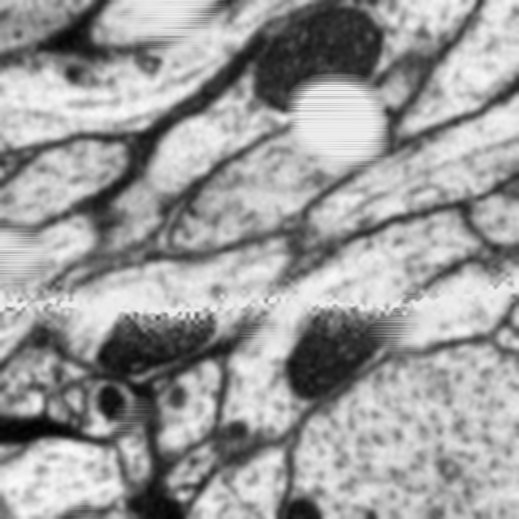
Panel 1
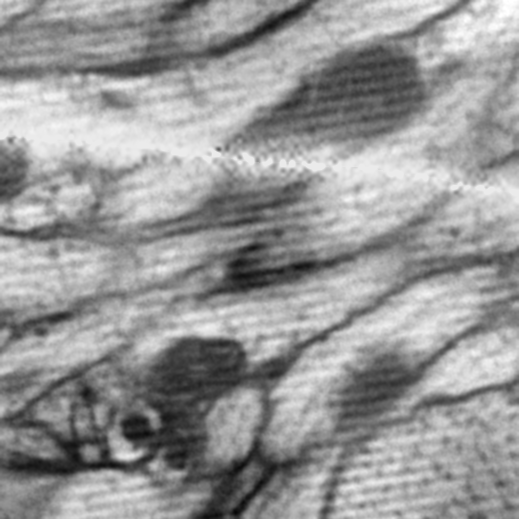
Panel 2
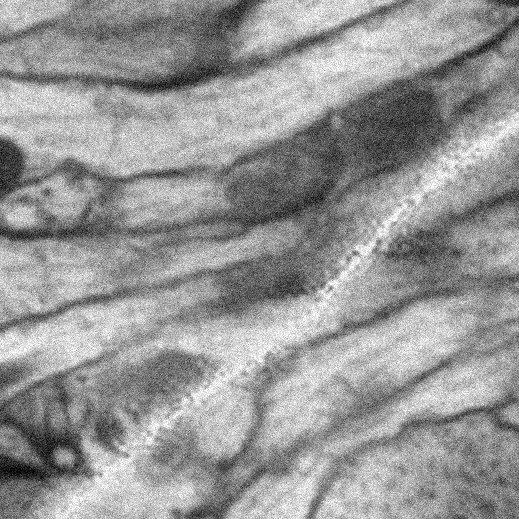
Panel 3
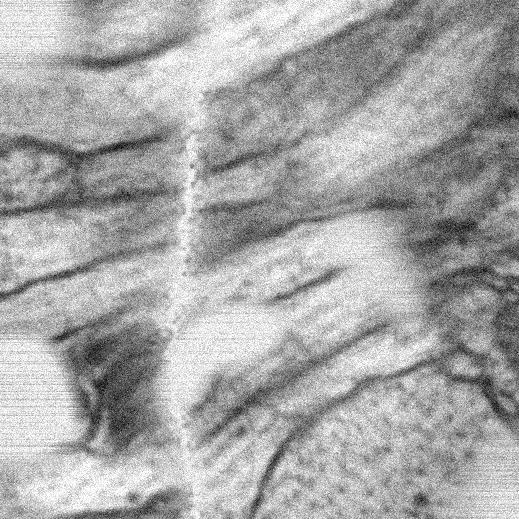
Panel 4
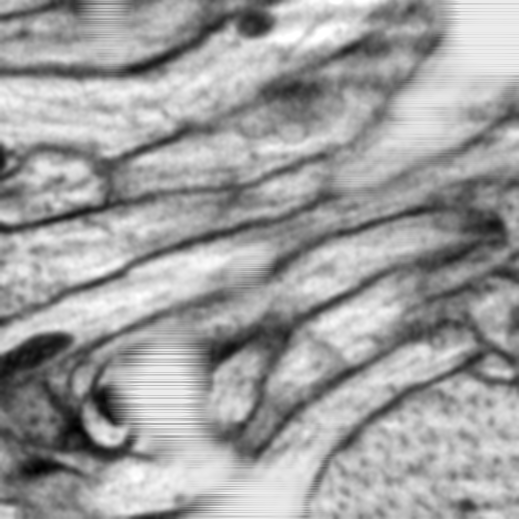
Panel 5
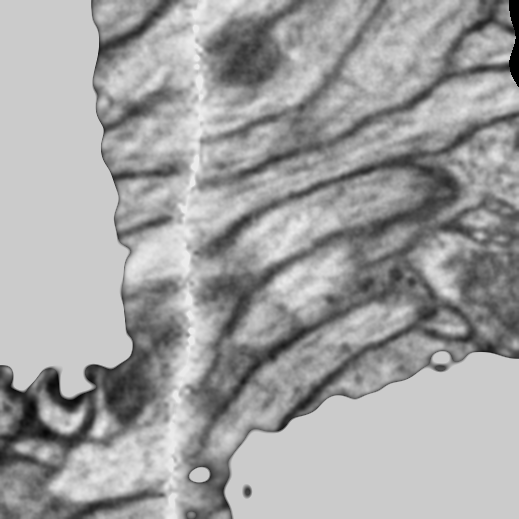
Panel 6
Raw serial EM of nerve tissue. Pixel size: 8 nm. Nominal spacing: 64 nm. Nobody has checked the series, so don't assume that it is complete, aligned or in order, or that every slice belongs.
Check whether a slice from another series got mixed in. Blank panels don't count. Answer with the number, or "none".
none

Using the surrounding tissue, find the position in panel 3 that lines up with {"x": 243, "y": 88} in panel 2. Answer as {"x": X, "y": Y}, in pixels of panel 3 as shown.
{"x": 267, "y": 110}

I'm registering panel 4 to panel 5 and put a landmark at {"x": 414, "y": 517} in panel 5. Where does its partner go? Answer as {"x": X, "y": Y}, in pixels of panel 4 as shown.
{"x": 366, "y": 510}

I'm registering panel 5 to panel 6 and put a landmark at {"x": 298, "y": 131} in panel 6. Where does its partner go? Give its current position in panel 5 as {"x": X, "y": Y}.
{"x": 349, "y": 170}

